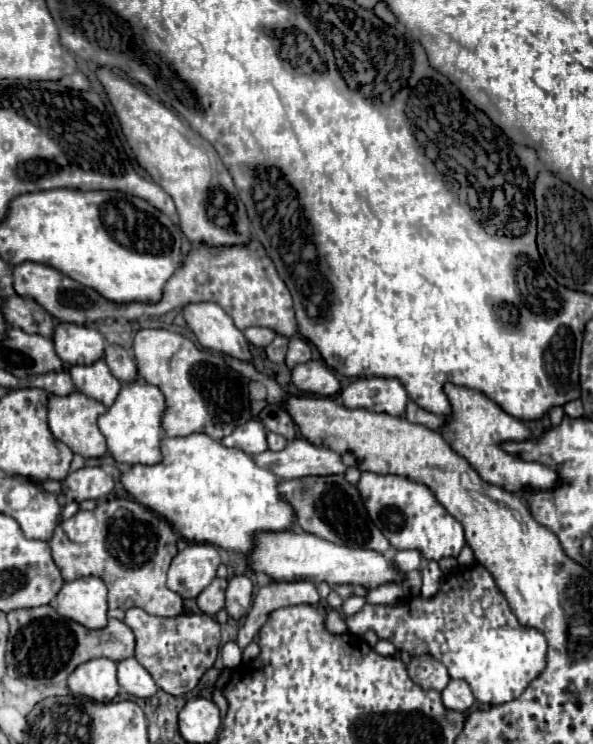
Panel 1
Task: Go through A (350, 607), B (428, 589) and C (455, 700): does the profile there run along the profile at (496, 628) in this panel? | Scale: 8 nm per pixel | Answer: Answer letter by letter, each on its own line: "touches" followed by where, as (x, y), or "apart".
A: touches (356, 612)
B: touches (435, 593)
C: touches (467, 684)

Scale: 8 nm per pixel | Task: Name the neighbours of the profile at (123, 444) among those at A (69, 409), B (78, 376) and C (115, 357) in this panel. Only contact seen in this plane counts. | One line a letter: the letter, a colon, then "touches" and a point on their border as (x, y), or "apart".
A: touches (102, 432)
B: touches (116, 398)
C: touches (131, 382)

